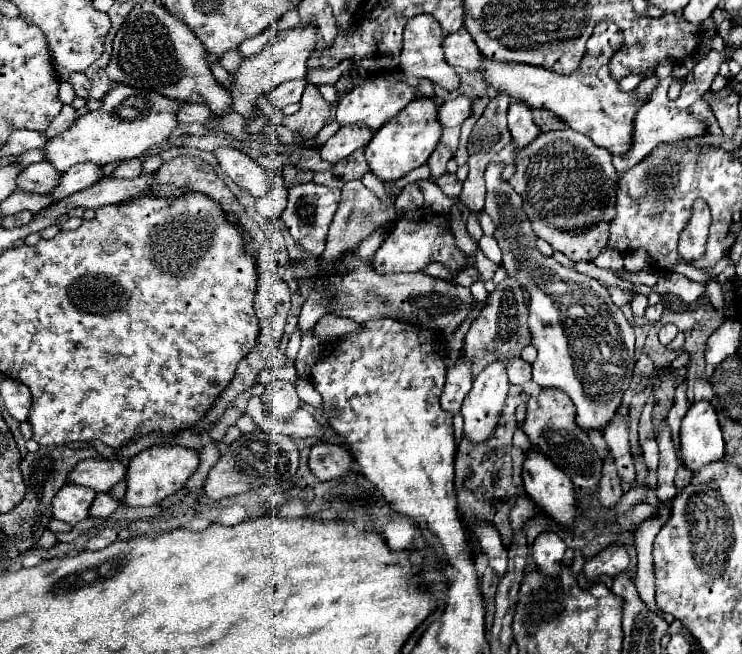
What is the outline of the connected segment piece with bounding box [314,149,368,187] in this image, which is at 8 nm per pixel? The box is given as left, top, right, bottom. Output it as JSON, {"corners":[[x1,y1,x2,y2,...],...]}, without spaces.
{"corners":[[364,149,354,151,344,161,338,161,330,167,330,179,318,179,318,173,314,175,314,183,326,185,326,187,342,187,346,181,362,179,362,175,368,171,368,163,364,159]]}

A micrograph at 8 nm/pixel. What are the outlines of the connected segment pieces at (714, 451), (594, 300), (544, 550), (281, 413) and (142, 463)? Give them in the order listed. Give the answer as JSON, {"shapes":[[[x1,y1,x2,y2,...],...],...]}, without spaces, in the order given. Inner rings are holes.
{"shapes":[[[696,401,682,419,680,453,690,471,724,459,724,439,718,411,710,401]],[[488,165,486,169,486,205,484,211,496,225,496,241,502,249,502,267,514,271,512,275,522,287,530,291,530,331,532,345,538,351,532,363,532,379,540,387,562,389,576,407,576,423,580,429,604,431,608,421,616,415,622,397,630,385,634,355,634,329,616,307,596,279,582,275,570,267,560,265,552,257,544,257,534,241,532,225,522,211,522,197,500,179,504,165],[572,317,580,317,576,323]],[[542,533,532,545,532,557,542,575,558,577,566,553,566,543,556,533]],[[290,381,270,383,260,399,262,399,262,405,266,407,266,411,272,413,280,421,290,419,292,413,300,407,300,399]],[[160,445,140,451,128,463,128,491,126,491,126,505,130,507,150,507,166,499,168,495,182,489,186,479,198,469,198,451,188,449,182,445]]]}

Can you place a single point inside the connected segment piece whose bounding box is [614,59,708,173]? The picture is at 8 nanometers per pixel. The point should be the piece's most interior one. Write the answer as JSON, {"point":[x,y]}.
{"point":[659,121]}

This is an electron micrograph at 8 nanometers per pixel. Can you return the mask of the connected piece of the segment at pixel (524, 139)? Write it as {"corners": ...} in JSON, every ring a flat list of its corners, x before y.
{"corners":[[512,101,508,109,508,125,516,147,526,147,540,135,540,127,534,123,532,109,524,105,524,101]]}

